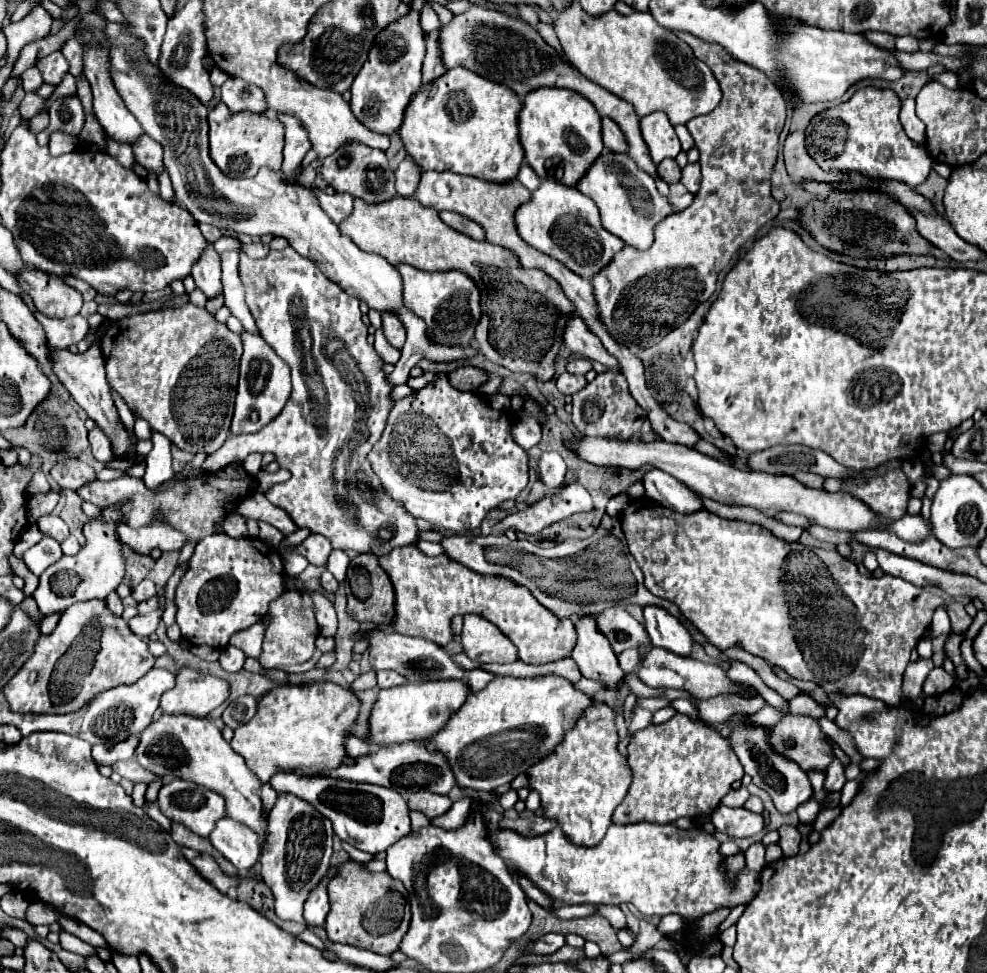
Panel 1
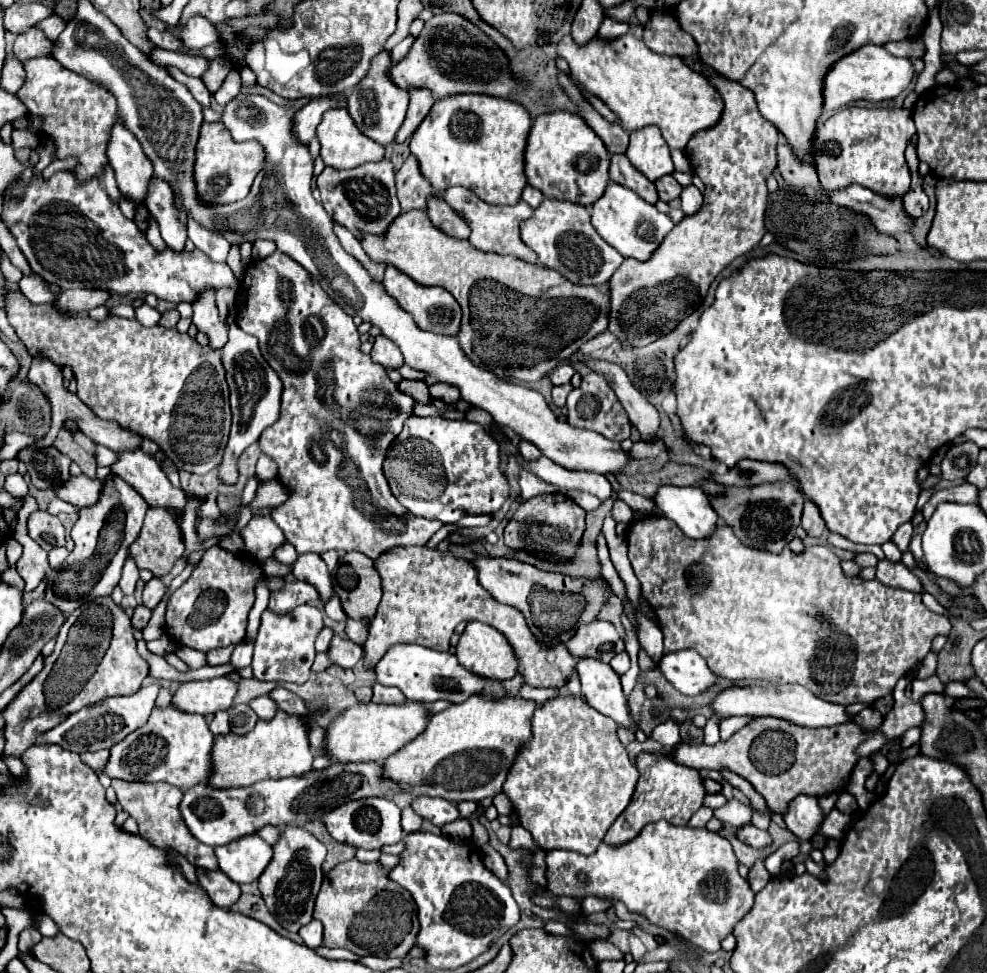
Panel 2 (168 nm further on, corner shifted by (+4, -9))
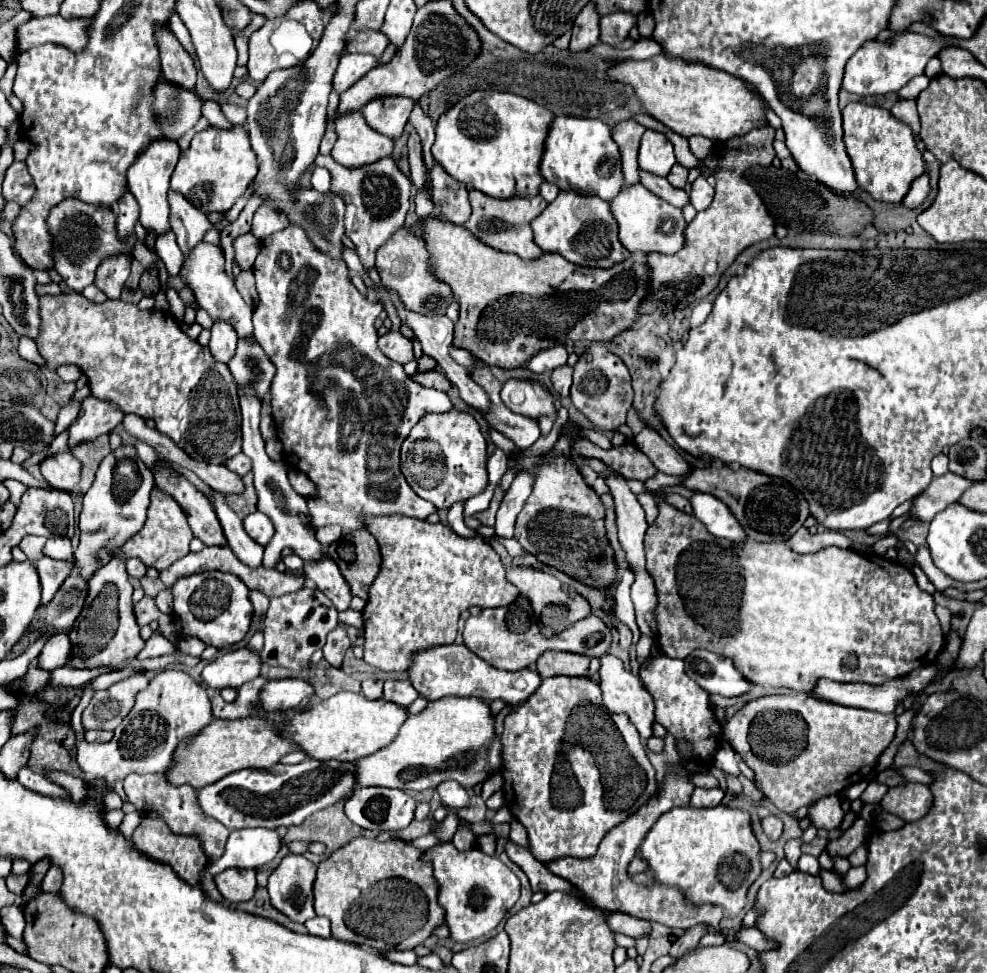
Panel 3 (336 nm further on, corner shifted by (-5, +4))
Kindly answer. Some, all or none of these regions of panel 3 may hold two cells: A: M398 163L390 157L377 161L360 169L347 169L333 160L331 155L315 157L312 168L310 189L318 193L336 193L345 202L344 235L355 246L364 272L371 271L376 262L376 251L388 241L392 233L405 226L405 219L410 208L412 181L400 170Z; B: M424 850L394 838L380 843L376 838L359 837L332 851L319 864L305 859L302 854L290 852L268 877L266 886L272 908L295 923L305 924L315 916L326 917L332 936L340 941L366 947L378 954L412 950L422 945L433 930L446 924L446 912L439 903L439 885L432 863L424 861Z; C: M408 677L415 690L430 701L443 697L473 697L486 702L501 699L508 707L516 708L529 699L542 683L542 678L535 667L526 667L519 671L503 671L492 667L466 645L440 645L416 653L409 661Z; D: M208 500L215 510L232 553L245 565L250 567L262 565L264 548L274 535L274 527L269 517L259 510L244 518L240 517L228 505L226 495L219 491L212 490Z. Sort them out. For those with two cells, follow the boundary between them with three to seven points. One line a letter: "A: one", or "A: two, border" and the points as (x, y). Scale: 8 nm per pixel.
A: two, border (314, 166), (324, 166), (329, 171), (331, 177), (330, 191)
B: two, border (316, 864), (314, 879), (311, 885), (312, 906), (316, 915)
C: one
D: two, border (244, 518), (243, 527), (246, 533), (264, 547)

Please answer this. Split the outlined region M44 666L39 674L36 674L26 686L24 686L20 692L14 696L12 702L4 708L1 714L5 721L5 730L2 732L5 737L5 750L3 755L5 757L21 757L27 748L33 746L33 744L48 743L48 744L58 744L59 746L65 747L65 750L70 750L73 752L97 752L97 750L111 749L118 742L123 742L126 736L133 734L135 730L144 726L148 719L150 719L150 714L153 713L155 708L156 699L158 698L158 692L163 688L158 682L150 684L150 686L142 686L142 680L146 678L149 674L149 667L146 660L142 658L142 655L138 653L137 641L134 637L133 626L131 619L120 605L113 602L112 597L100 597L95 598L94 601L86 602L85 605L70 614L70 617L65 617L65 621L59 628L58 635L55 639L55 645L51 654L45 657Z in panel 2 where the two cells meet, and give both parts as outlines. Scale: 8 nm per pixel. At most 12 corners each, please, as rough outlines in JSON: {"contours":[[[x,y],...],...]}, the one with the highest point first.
{"contours":[[[112,597],[65,617],[1,714],[5,757],[149,674]],[[158,682],[70,714],[38,742],[111,749],[144,726]]]}

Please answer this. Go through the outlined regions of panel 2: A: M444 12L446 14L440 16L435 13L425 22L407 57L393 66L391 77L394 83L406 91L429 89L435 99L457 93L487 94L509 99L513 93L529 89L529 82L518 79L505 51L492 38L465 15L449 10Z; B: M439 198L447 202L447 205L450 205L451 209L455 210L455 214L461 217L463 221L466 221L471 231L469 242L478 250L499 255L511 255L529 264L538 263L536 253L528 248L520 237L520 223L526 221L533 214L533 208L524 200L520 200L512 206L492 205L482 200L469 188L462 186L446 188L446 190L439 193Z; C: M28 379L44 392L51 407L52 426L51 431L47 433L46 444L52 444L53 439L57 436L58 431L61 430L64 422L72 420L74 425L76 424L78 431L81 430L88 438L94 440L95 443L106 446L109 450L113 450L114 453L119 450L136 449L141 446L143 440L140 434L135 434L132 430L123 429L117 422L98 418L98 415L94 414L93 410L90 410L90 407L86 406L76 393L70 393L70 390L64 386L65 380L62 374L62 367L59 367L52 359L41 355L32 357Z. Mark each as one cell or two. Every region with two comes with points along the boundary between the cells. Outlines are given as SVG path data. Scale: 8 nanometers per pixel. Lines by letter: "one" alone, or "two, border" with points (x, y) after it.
A: one
B: one
C: one

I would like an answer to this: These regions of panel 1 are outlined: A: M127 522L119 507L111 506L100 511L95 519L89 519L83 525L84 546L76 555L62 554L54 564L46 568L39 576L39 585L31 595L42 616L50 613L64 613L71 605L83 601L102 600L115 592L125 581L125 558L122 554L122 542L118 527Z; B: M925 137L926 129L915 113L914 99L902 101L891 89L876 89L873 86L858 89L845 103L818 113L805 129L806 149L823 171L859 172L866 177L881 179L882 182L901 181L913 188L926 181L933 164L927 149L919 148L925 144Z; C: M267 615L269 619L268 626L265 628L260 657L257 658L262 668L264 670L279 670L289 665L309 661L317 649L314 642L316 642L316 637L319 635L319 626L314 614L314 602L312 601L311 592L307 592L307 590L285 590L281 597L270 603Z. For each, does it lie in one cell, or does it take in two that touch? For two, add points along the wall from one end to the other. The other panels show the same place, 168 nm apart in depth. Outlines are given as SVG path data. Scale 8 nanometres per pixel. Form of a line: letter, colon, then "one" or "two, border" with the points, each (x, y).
A: one
B: two, border (902, 101), (899, 110), (899, 121), (905, 133), (918, 146)
C: one

